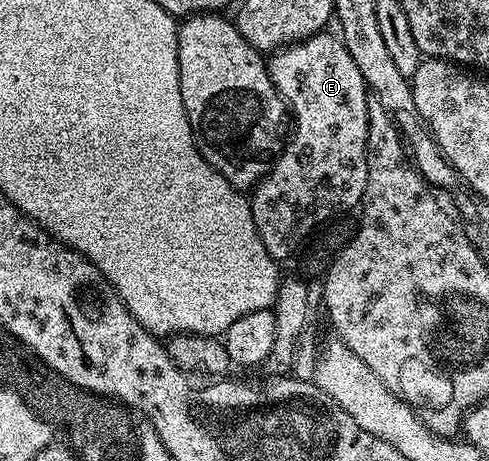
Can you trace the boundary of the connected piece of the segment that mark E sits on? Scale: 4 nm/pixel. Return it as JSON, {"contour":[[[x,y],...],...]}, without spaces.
{"contour":[[[324,30],[316,36],[298,40],[296,44],[289,44],[270,53],[267,60],[267,69],[283,101],[287,103],[294,128],[284,143],[283,151],[271,165],[271,171],[255,185],[249,199],[257,234],[261,234],[265,250],[277,262],[283,262],[286,256],[293,255],[295,251],[298,253],[304,241],[320,226],[350,213],[350,208],[358,209],[367,185],[369,86],[365,78],[361,78],[361,70],[357,70],[357,62],[353,62],[353,54],[345,50],[342,39],[335,34],[330,36],[329,33]]]}

